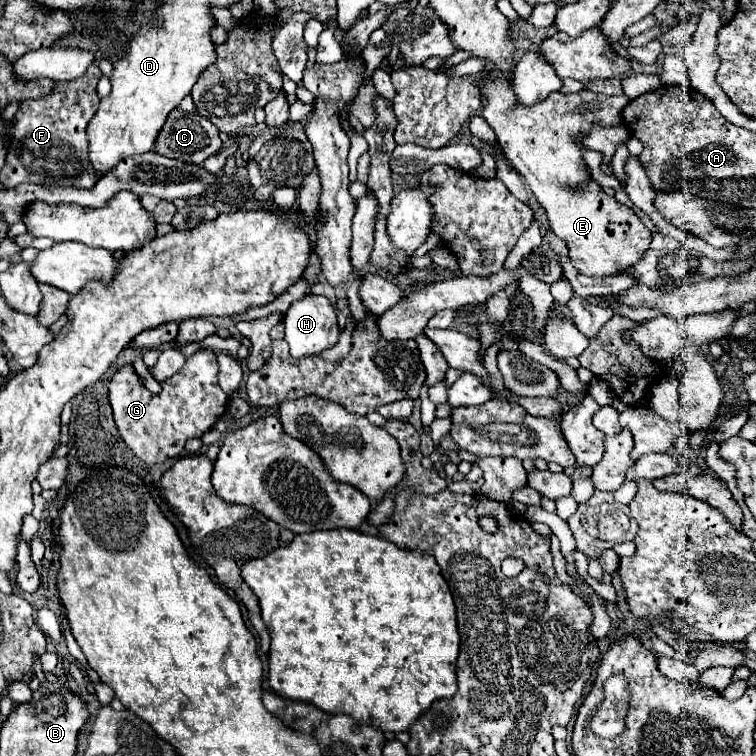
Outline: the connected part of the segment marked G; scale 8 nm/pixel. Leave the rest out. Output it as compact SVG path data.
M198 350L192 354L184 368L166 378L156 398L144 384L132 365L120 366L108 384L108 400L112 406L114 422L124 444L146 464L158 464L182 454L186 440L202 438L226 412L228 396L218 386L218 362L212 350Z

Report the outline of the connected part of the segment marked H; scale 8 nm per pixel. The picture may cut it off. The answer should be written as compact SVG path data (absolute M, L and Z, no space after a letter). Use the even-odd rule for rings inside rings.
M304 296L298 302L292 302L284 316L286 326L286 342L290 344L290 356L292 358L306 358L316 356L322 350L332 348L340 338L340 328L336 322L336 310L324 296Z

